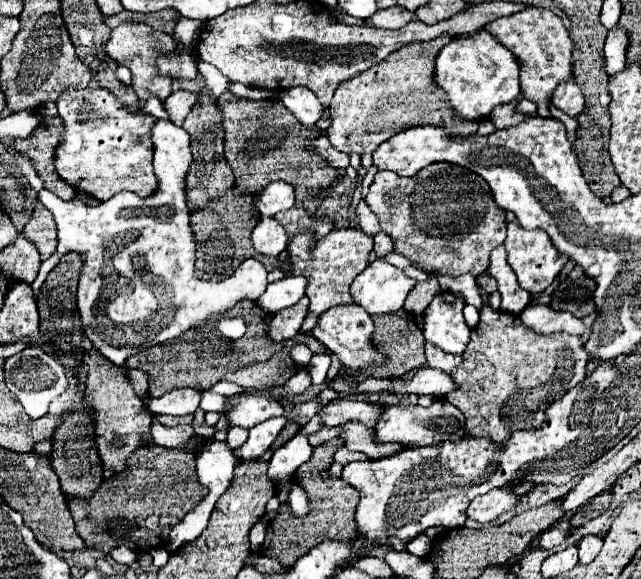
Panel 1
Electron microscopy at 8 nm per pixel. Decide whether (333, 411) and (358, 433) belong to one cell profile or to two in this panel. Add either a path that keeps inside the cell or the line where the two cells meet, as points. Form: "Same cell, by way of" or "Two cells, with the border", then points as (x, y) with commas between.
Two cells, with the border (323, 427), (336, 427), (341, 426), (342, 424), (345, 424), (349, 421), (358, 421), (363, 422), (366, 426), (369, 426), (370, 428), (373, 428)

